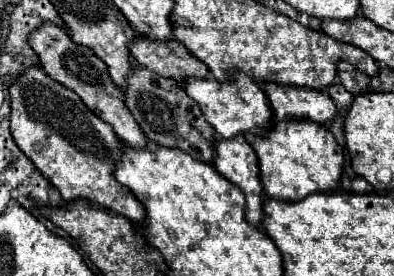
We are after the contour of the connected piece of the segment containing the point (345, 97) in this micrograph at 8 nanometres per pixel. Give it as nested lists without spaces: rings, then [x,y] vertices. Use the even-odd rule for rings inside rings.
[[[335,83],[335,85],[331,85],[329,89],[327,89],[327,93],[333,97],[333,101],[339,105],[339,107],[343,107],[343,109],[347,109],[351,103],[353,103],[353,95],[349,93],[349,91],[345,91],[339,83]]]

